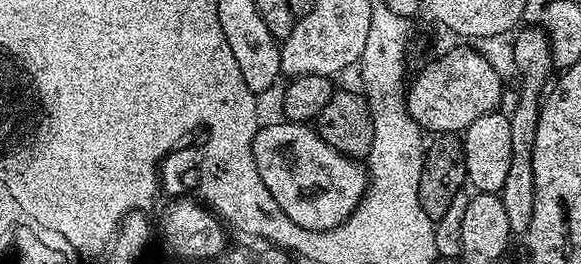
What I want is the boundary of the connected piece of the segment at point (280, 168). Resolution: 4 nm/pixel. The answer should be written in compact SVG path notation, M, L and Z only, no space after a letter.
M279 119L276 125L264 124L253 139L253 159L257 163L257 175L261 175L261 183L265 183L265 187L269 187L269 195L273 195L273 199L277 199L277 207L281 207L281 211L285 211L285 215L289 215L289 219L293 219L293 223L297 223L297 227L305 227L309 231L325 231L326 229L337 227L341 222L346 221L347 216L357 208L359 200L362 199L367 191L369 174L366 168L356 158L341 155L341 151L329 147L329 143L325 143L325 139L321 139L318 132L307 123Z

